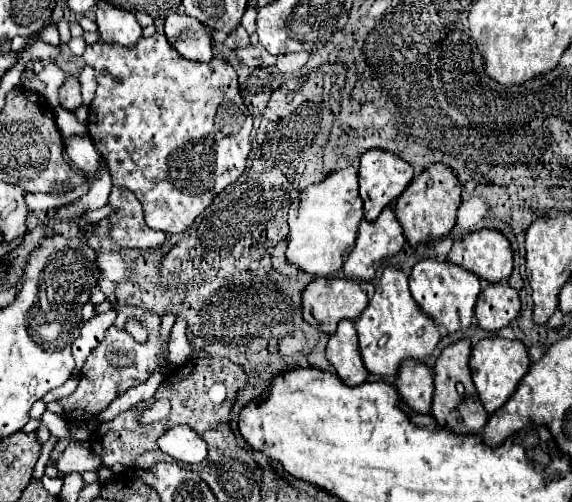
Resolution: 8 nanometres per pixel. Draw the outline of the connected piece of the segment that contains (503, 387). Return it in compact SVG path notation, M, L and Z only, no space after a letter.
M488 337L488 339L478 341L472 347L472 357L470 357L472 379L474 379L474 385L478 389L480 401L488 413L494 413L496 409L500 409L508 401L508 397L516 391L520 379L526 375L528 367L530 367L528 349L518 339L510 341L504 337Z

